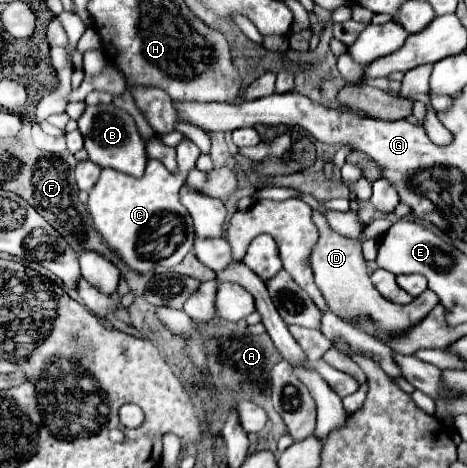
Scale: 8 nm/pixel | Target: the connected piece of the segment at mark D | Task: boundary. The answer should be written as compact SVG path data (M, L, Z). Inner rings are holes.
M312 210L312 222L320 230L320 238L314 244L312 254L310 254L310 266L314 272L314 280L322 292L328 308L336 316L340 316L342 320L356 322L362 318L370 318L374 322L378 338L380 336L400 336L406 330L410 330L414 324L418 324L424 316L428 316L428 312L438 304L438 296L432 290L422 292L408 306L388 302L370 282L370 274L368 274L368 266L366 266L366 260L364 260L362 250L360 250L360 242L348 240L348 238L336 234L328 226L326 216L320 214L318 210Z

